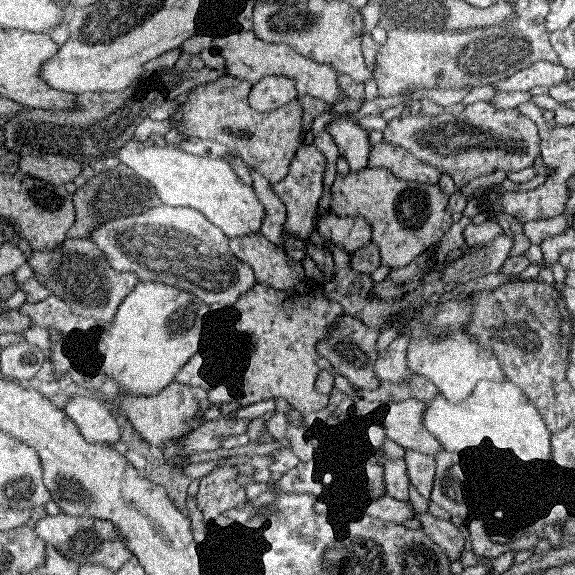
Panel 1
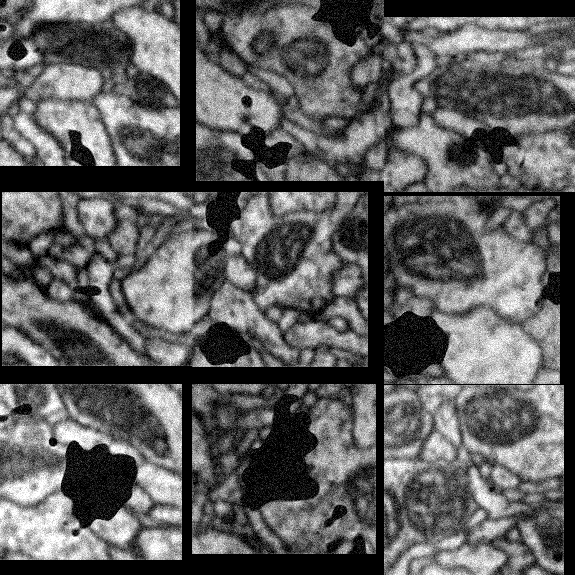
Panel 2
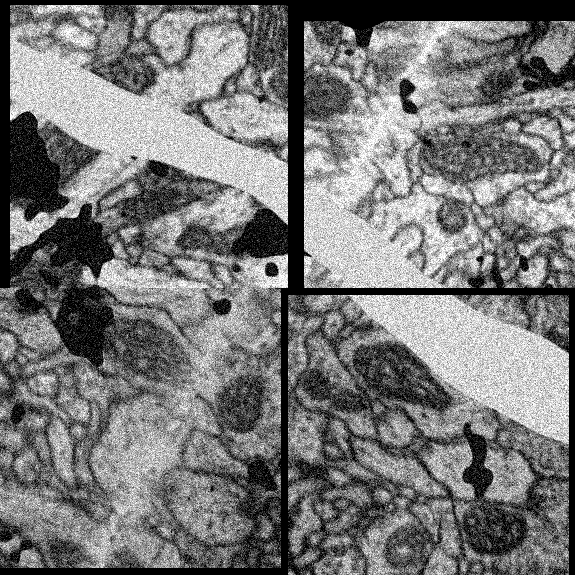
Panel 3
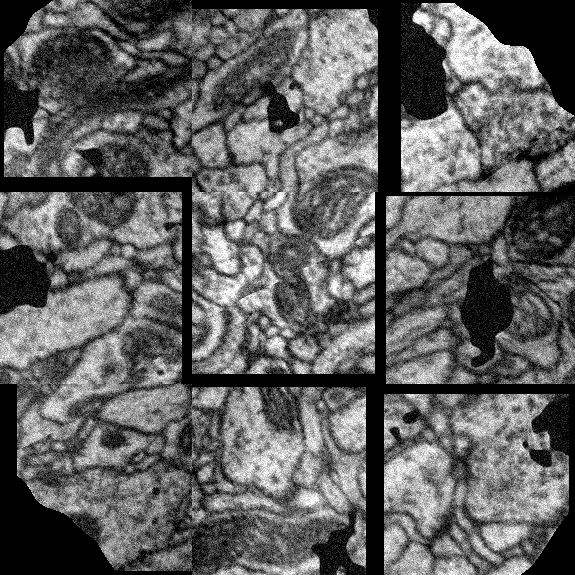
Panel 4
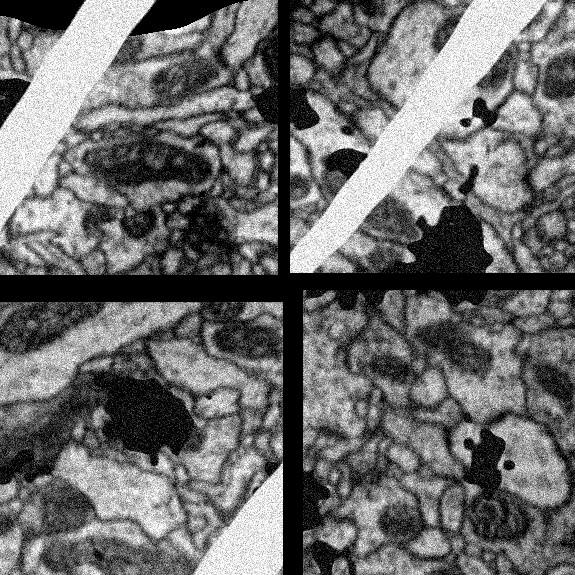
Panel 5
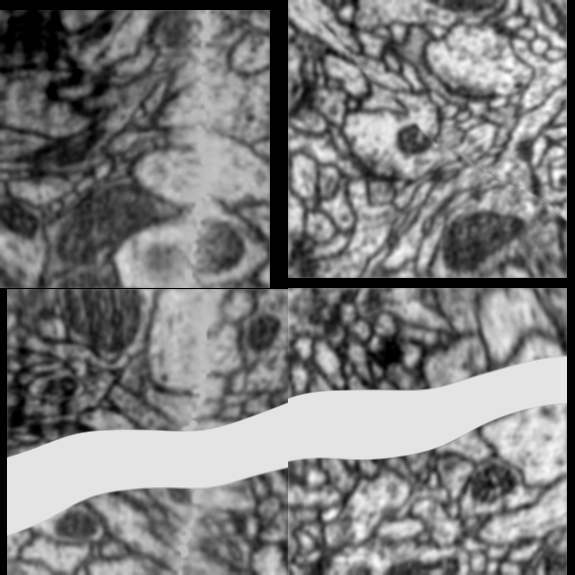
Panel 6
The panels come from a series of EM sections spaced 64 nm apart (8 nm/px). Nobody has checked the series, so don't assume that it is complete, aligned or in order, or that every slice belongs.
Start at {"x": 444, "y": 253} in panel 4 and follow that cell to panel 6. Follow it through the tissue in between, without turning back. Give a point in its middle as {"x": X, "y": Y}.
{"x": 427, "y": 251}

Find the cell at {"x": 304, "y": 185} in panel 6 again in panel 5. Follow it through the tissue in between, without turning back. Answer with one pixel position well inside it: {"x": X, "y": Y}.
{"x": 243, "y": 463}

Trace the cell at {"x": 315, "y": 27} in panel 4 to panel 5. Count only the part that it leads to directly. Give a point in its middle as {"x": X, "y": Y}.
{"x": 269, "y": 224}

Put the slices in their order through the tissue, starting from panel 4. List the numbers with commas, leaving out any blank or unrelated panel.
4, 2, 3, 5, 1, 6

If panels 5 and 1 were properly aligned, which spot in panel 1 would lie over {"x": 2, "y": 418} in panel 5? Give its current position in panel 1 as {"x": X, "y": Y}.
{"x": 70, "y": 108}

